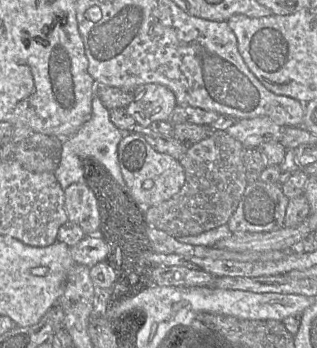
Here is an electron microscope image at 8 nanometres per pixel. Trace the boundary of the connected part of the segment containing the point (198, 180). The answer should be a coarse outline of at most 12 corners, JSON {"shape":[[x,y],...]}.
{"shape":[[224,130],[188,146],[185,183],[145,210],[177,238],[227,224],[247,186]]}

